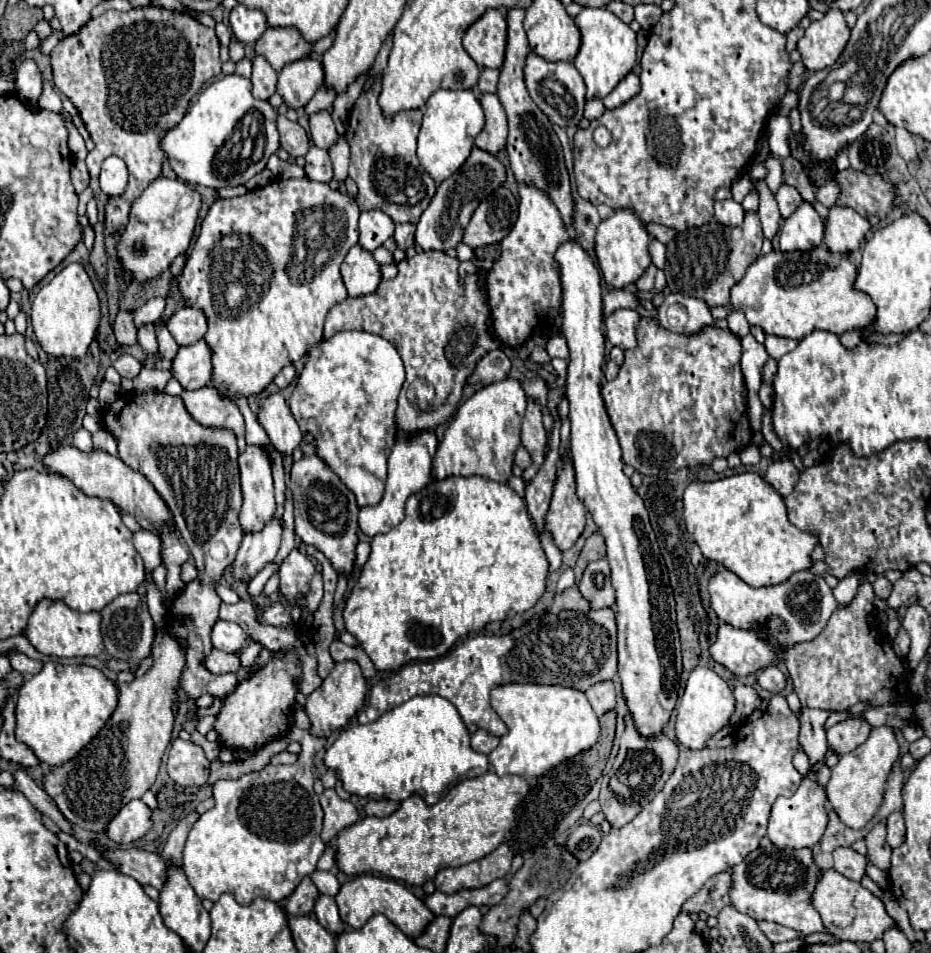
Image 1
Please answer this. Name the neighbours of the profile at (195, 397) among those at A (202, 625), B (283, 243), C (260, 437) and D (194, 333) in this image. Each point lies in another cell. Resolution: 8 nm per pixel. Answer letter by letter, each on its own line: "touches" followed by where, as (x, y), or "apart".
A: touches (204, 424)
B: touches (221, 391)
C: touches (242, 415)
D: apart

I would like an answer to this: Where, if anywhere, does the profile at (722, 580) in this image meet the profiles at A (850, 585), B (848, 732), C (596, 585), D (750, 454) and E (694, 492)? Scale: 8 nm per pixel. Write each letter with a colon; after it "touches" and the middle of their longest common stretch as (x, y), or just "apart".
A: touches (834, 598)
B: apart
C: apart
D: apart
E: touches (760, 586)

